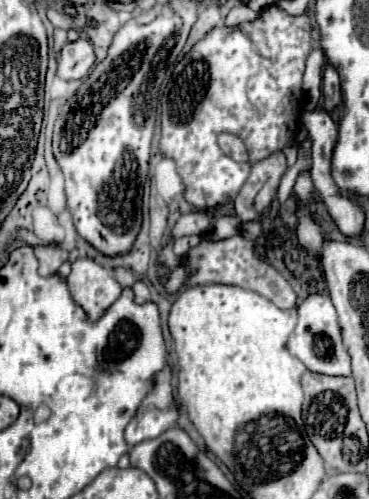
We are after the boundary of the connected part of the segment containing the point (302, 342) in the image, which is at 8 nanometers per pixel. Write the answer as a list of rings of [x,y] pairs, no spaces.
[[[310,294],[298,306],[298,324],[288,340],[288,350],[296,356],[310,372],[320,372],[328,376],[350,376],[350,356],[342,346],[340,326],[336,322],[336,310],[328,294]]]

